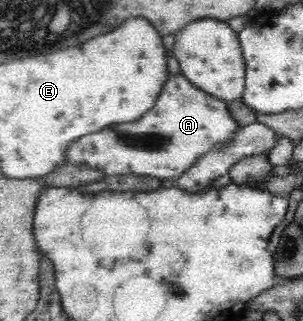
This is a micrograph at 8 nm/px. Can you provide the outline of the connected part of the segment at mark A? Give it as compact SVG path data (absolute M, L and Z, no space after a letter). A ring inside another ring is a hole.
M183 73L170 74L154 108L137 121L108 125L72 142L66 162L100 170L108 175L148 175L160 180L178 180L207 153L228 147L238 130L228 103L199 90Z

